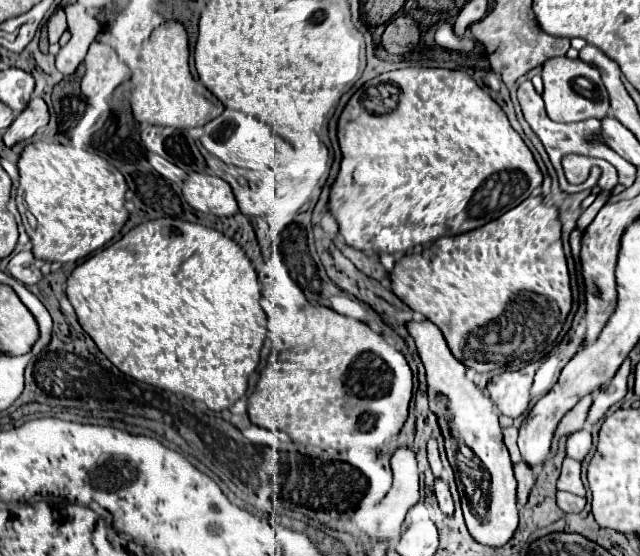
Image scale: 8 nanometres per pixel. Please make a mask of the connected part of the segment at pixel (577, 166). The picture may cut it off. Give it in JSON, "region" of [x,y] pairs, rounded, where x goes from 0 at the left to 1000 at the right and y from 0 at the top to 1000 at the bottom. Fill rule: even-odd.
{"region":[[[888,277],[878,284],[878,299],[881,299],[881,309],[884,309],[884,320],[891,331],[909,331],[925,300],[941,299],[941,288],[934,284],[925,284],[922,281],[911,281],[906,277]]]}

